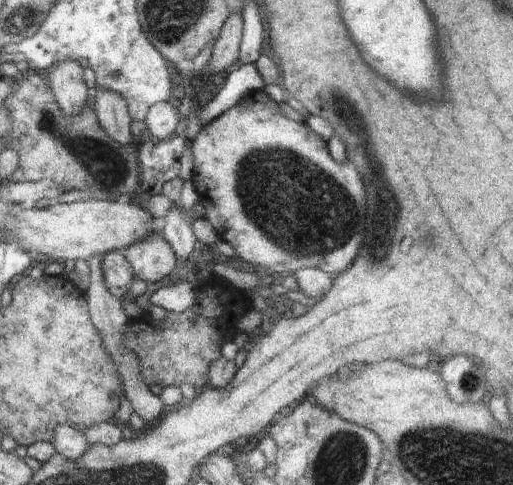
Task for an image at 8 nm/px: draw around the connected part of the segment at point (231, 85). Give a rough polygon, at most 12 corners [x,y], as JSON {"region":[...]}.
{"region":[[254,64],[235,67],[199,113],[203,127],[265,86]]}

